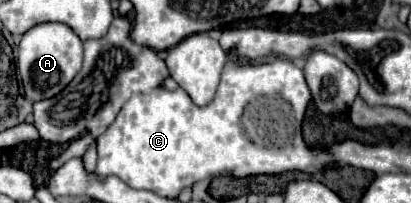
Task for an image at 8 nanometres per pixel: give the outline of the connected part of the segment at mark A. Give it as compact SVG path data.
M41 23L31 27L21 43L17 69L21 73L25 97L29 101L41 101L57 95L77 75L83 63L83 42L63 23Z

